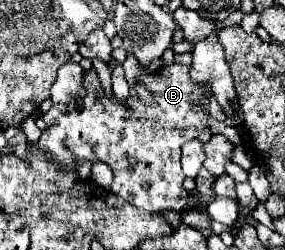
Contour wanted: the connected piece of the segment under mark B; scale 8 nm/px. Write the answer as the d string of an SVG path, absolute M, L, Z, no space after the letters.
M176 62L166 68L160 68L160 72L158 70L148 72L144 68L144 72L136 78L136 82L144 84L150 90L152 104L144 104L140 98L132 98L132 96L130 96L130 106L124 100L110 100L100 86L98 74L92 68L86 70L82 76L82 86L86 88L86 96L76 98L68 104L54 104L48 110L48 114L42 116L42 118L46 118L48 130L42 132L38 146L48 148L54 164L60 164L60 166L74 168L74 162L72 162L74 158L76 160L90 160L90 162L94 162L98 158L100 162L106 162L114 172L116 194L140 210L182 212L188 204L190 194L182 186L186 176L180 168L180 148L182 148L182 144L186 144L190 140L198 140L204 144L212 138L208 114L204 112L204 104L212 96L210 82L194 82L190 78L190 66L182 66Z

